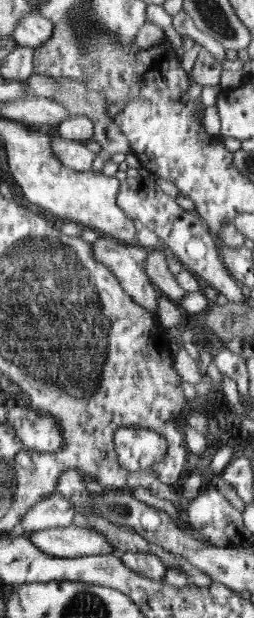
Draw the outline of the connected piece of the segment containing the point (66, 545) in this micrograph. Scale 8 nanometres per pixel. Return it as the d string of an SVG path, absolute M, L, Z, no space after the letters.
M74 524L35 531L26 536L41 552L61 559L110 555L115 554L117 549L94 528L88 530Z

